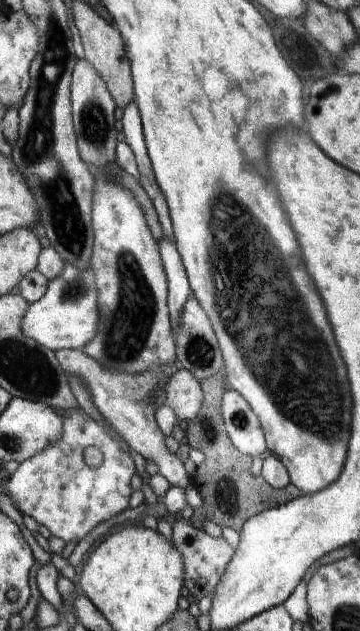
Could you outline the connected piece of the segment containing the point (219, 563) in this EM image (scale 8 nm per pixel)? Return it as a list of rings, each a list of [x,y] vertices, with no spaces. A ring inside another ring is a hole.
[[[181,517],[180,519],[175,519],[172,525],[172,539],[173,543],[176,543],[177,549],[180,551],[180,554],[184,556],[185,567],[185,589],[187,591],[188,597],[193,603],[197,603],[203,597],[207,595],[213,595],[215,593],[216,587],[219,585],[221,575],[227,567],[229,561],[234,554],[234,549],[227,543],[227,540],[221,537],[213,537],[208,535],[202,529],[195,529],[186,519]]]

